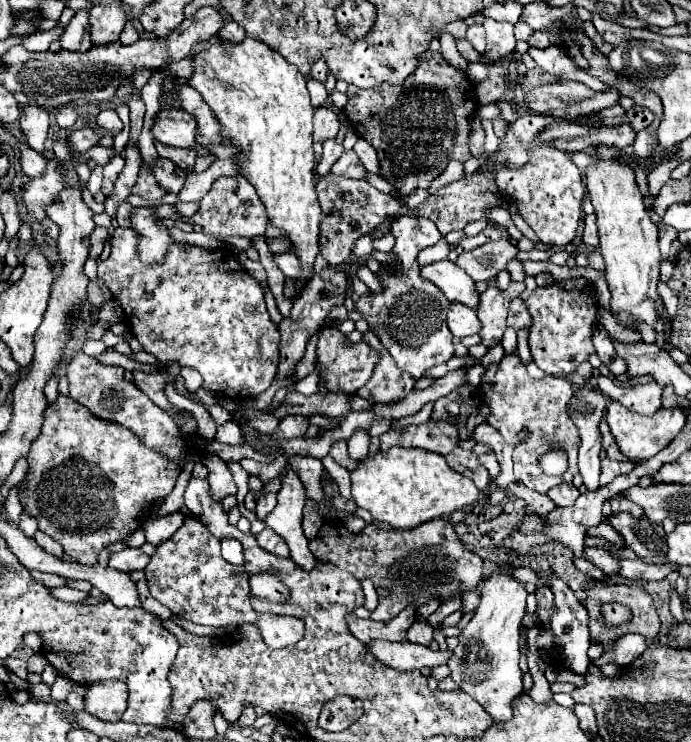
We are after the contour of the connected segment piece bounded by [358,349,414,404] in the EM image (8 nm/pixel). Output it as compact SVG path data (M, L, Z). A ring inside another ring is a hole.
M384 349L380 351L380 363L376 363L374 375L364 387L358 389L358 393L364 393L366 399L372 403L384 404L406 397L412 387L412 377L408 373L402 373Z

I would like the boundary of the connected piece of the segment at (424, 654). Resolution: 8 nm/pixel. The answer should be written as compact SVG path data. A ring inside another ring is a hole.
M370 641L368 643L370 653L384 665L396 669L396 671L414 671L414 669L422 669L422 667L434 667L434 665L442 665L450 659L450 651L430 651L424 645L416 645L410 641L402 641L402 643L388 643L388 641Z

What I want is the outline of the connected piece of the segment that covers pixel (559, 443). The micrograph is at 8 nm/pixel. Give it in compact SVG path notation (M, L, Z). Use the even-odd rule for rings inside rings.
M506 355L496 371L494 383L484 383L482 385L482 397L484 403L490 407L488 423L500 431L506 443L514 443L514 471L518 481L522 481L528 489L546 493L550 487L560 485L560 483L570 483L572 477L578 473L576 457L578 457L578 445L580 445L580 435L576 433L576 427L572 425L572 419L568 417L568 401L574 395L572 383L562 377L544 377L544 379L534 379L526 373L526 367L518 355ZM528 431L530 435L526 441L518 439L518 433ZM550 449L562 449L568 455L568 469L564 475L550 477L542 471L538 459L550 451Z

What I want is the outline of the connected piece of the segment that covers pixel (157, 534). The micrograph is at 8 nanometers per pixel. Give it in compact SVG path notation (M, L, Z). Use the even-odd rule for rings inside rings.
M170 513L170 515L164 515L160 519L148 519L142 525L142 531L144 531L148 543L160 545L176 533L176 529L182 525L182 521L184 521L182 513Z

